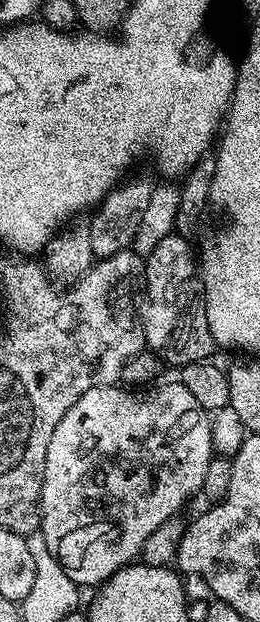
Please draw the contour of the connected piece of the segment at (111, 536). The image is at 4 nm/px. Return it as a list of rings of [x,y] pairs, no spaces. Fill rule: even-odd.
[[[178,381],[164,383],[161,387],[153,386],[151,389],[125,389],[120,385],[110,387],[91,387],[78,401],[74,403],[71,409],[58,421],[54,429],[54,437],[50,437],[50,445],[46,449],[46,465],[44,466],[44,476],[40,486],[40,525],[39,534],[44,536],[46,545],[50,553],[60,562],[66,577],[74,581],[81,588],[91,589],[99,588],[100,584],[110,578],[118,569],[127,567],[143,552],[146,541],[154,529],[158,529],[163,523],[173,522],[176,515],[184,507],[184,502],[200,491],[202,481],[206,477],[206,465],[214,457],[214,448],[212,446],[212,419],[209,412],[205,411],[198,401],[187,391]]]

